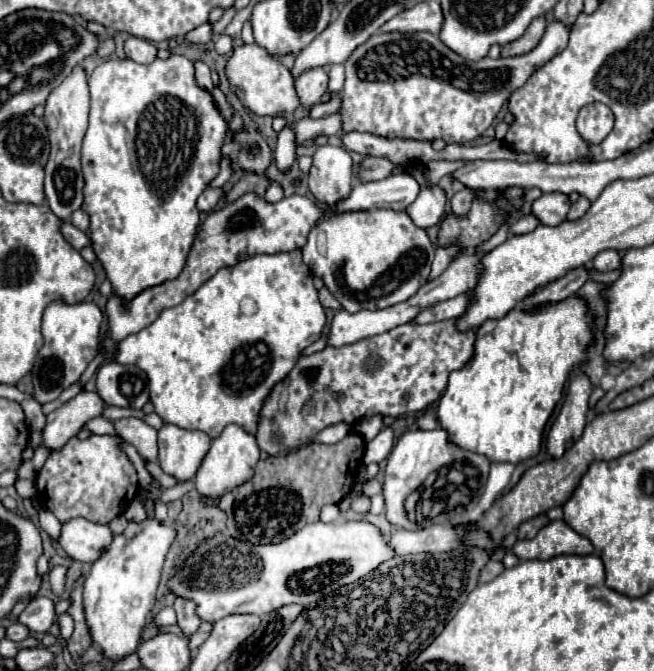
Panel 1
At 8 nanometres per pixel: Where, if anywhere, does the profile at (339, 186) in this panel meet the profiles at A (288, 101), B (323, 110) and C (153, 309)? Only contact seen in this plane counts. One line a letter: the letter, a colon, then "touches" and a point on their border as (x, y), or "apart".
A: apart
B: apart
C: touches (315, 201)

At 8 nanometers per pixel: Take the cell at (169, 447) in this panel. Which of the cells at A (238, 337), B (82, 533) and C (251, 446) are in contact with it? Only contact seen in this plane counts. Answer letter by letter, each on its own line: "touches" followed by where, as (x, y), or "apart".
A: touches (189, 429)
B: apart
C: touches (202, 460)

